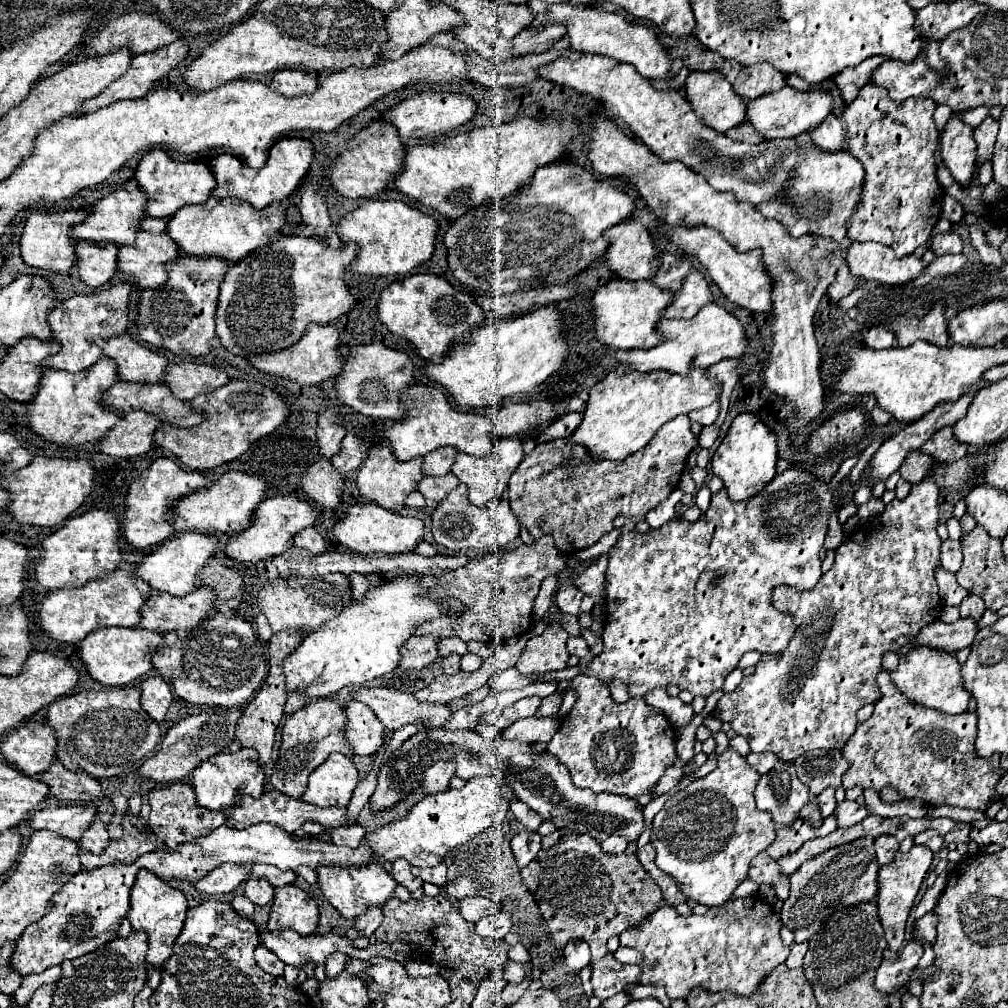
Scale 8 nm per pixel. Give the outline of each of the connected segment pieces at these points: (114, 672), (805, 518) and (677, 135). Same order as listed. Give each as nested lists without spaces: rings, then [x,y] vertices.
[[[105,627],[91,631],[79,643],[79,657],[87,665],[87,671],[95,681],[111,687],[123,687],[141,679],[141,675],[145,675],[153,667],[151,657],[161,651],[161,647],[163,633],[147,631],[141,627]]]
[[[987,381],[979,383],[969,395],[959,399],[957,403],[941,403],[933,413],[925,415],[917,423],[901,427],[893,437],[889,437],[875,455],[867,461],[859,481],[851,481],[843,477],[841,481],[821,481],[807,469],[789,467],[779,473],[771,483],[765,485],[761,495],[753,499],[733,503],[729,501],[725,489],[711,497],[709,509],[695,521],[689,523],[683,517],[675,517],[659,529],[649,529],[647,533],[627,531],[621,535],[617,547],[609,553],[607,567],[607,623],[603,629],[603,651],[591,661],[591,665],[575,665],[565,667],[561,671],[553,671],[547,675],[521,675],[515,667],[499,671],[491,675],[487,681],[491,691],[509,691],[523,689],[531,683],[551,683],[551,681],[571,681],[575,675],[591,675],[601,683],[609,685],[611,681],[623,681],[627,685],[629,697],[641,697],[655,687],[667,687],[675,683],[679,689],[687,689],[691,695],[711,695],[721,689],[723,679],[729,671],[733,671],[739,659],[747,651],[761,653],[779,653],[787,647],[791,637],[795,635],[795,623],[786,613],[779,613],[771,607],[769,595],[775,585],[791,585],[797,589],[809,589],[821,577],[821,559],[819,551],[823,547],[827,535],[827,521],[833,513],[839,513],[851,499],[855,489],[861,483],[875,485],[877,481],[885,481],[891,473],[895,473],[903,459],[919,449],[935,431],[945,425],[953,425],[961,419],[973,399],[973,395],[985,387]]]
[[[581,53],[579,59],[559,57],[539,67],[537,75],[591,97],[607,115],[619,117],[659,159],[685,163],[691,171],[703,175],[715,191],[729,191],[737,197],[737,201],[753,207],[765,205],[785,191],[785,185],[791,179],[791,169],[801,153],[795,139],[771,139],[759,145],[733,143],[725,133],[703,125],[693,105],[687,99],[681,99],[677,91],[655,89],[651,81],[641,77],[633,65],[619,63],[607,55]]]

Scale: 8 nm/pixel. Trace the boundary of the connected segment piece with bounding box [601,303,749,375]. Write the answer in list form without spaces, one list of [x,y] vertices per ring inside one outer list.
[[[711,303],[709,307],[703,307],[693,319],[663,319],[657,323],[657,329],[661,331],[661,345],[647,349],[647,351],[615,351],[607,357],[603,357],[601,365],[613,365],[613,363],[629,363],[629,367],[637,367],[641,373],[649,371],[669,371],[669,373],[679,373],[685,375],[689,367],[711,367],[713,363],[719,363],[721,359],[727,357],[741,357],[745,347],[749,345],[745,329],[741,321],[719,307],[717,303]]]

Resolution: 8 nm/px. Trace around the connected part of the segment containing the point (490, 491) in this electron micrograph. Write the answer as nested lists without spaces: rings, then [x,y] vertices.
[[[501,437],[497,439],[493,451],[485,457],[473,457],[467,453],[457,455],[457,463],[453,465],[453,473],[459,477],[461,483],[469,487],[469,501],[477,507],[487,505],[493,499],[501,499],[503,493],[507,491],[509,477],[517,469],[519,461],[523,459],[523,445],[517,437]]]

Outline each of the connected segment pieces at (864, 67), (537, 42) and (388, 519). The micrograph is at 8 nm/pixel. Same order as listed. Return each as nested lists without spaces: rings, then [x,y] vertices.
[[[881,55],[869,57],[869,59],[865,59],[863,63],[859,63],[859,65],[855,65],[855,67],[847,67],[845,71],[841,71],[841,73],[835,77],[835,81],[837,81],[839,89],[841,89],[841,95],[843,95],[843,101],[845,101],[845,103],[849,103],[853,97],[859,95],[859,89],[861,89],[865,83],[869,83],[871,73],[873,73],[873,71],[877,69],[877,65],[881,65],[883,61],[887,61],[887,59],[881,57]]]
[[[545,27],[545,29],[525,29],[515,39],[511,39],[511,55],[523,57],[529,53],[547,51],[547,47],[561,37],[561,27]]]
[[[363,503],[363,505],[353,505],[345,519],[335,525],[333,529],[337,541],[345,545],[347,549],[361,553],[361,555],[377,555],[377,553],[387,553],[387,555],[397,555],[397,553],[413,553],[415,547],[423,541],[423,521],[417,517],[403,517],[393,511],[387,511],[379,507],[377,503]]]

